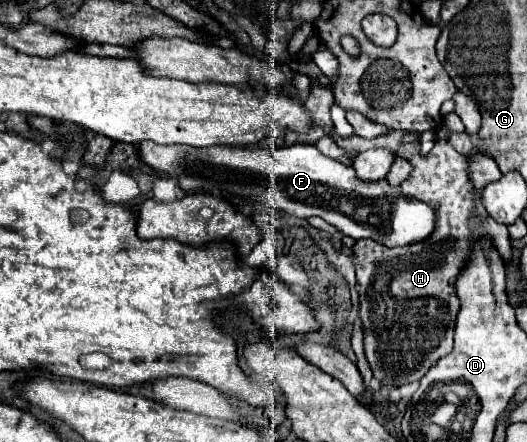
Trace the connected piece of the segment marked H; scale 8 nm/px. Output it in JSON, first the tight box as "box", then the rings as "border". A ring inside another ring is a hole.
{"box":[356,129,472,385],"border":[[[438,129],[438,141],[428,155],[420,153],[416,133],[404,135],[398,157],[410,161],[412,171],[402,181],[402,193],[430,203],[438,211],[438,229],[416,247],[388,249],[372,239],[356,241],[356,277],[360,283],[360,319],[364,323],[364,349],[374,377],[384,385],[404,385],[420,381],[426,371],[452,351],[454,319],[458,297],[454,295],[454,275],[466,259],[466,239],[470,239],[472,187],[468,179],[468,157],[460,155],[446,141],[450,129]]]}

